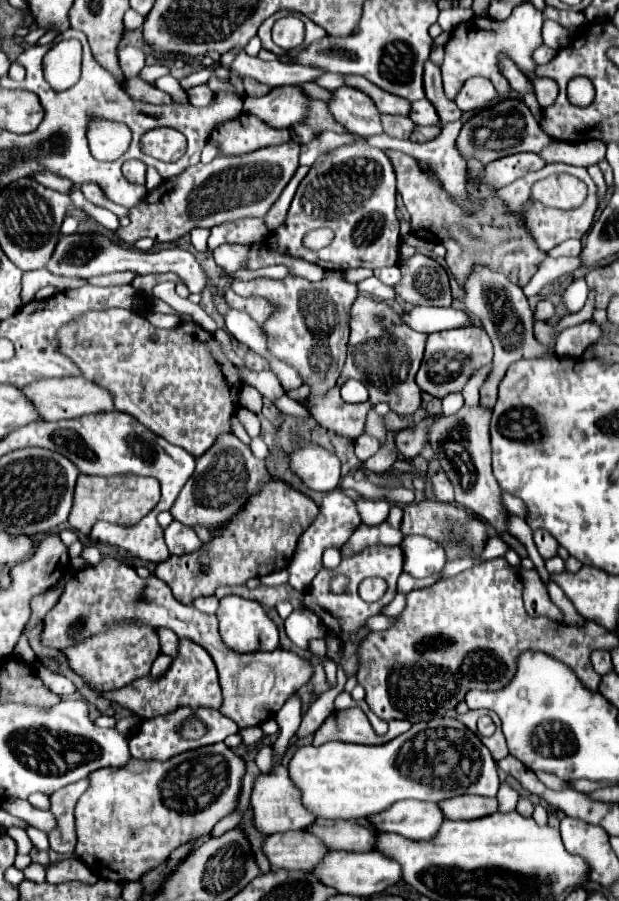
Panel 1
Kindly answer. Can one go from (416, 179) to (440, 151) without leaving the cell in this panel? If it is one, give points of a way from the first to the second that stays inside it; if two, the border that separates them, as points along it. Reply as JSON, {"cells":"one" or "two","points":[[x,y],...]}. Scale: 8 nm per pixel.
{"cells":"two","points":[[385,149],[397,150],[398,152],[409,154],[410,156],[413,156],[420,164]]}

